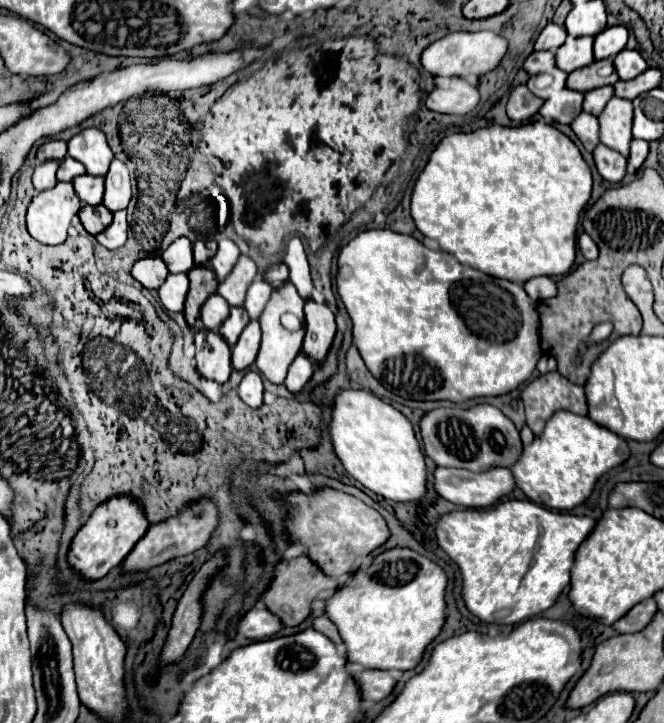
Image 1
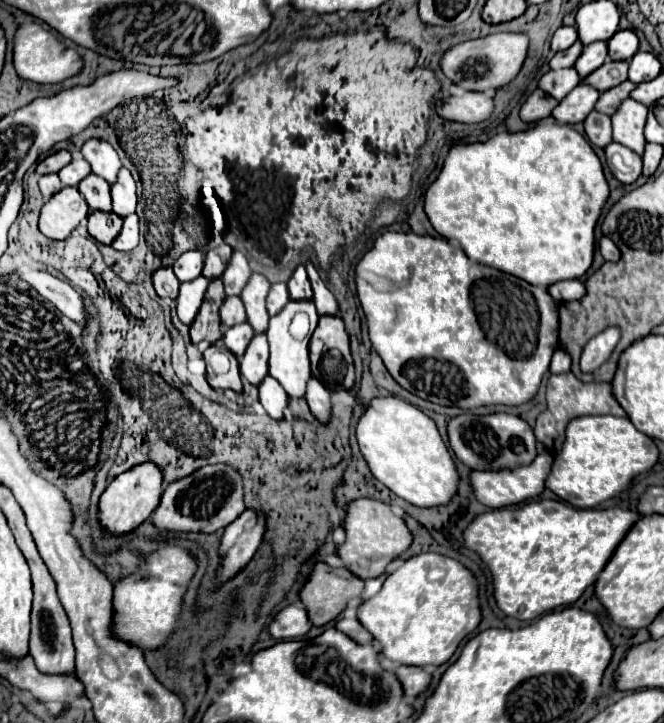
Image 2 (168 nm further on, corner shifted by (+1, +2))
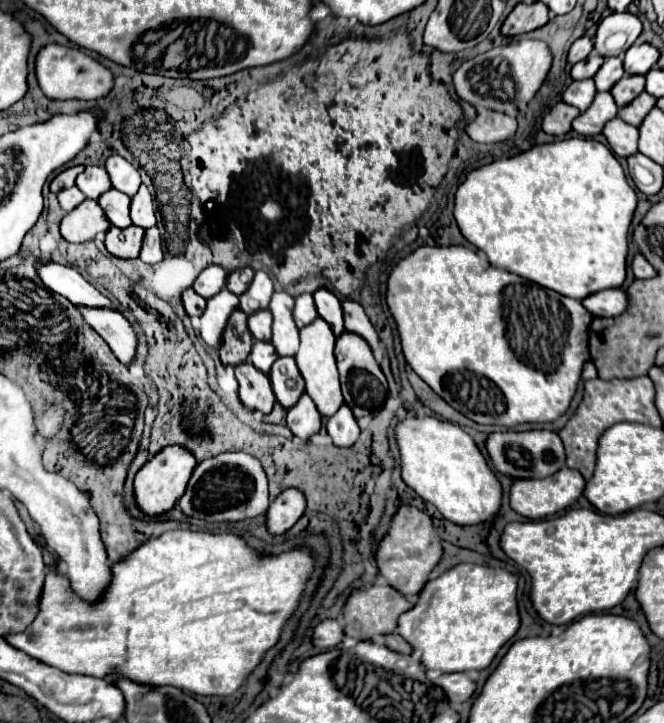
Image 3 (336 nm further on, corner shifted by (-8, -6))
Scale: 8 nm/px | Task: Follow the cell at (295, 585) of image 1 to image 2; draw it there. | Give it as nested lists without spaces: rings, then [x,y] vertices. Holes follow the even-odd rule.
[[[315,562],[311,574],[299,590],[299,600],[307,610],[309,622],[313,626],[323,626],[335,620],[347,602],[359,596],[361,590],[363,580],[353,576],[349,570]]]

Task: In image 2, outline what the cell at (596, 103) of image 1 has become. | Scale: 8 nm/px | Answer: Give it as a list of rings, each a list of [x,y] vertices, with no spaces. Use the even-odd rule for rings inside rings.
[[[623,82],[623,84],[619,84],[619,86],[615,86],[615,88],[611,88],[611,90],[605,90],[605,92],[601,92],[601,98],[597,100],[597,104],[595,104],[595,110],[599,110],[599,112],[605,112],[605,114],[613,114],[615,110],[617,110],[617,106],[619,106],[619,102],[623,100],[623,98],[627,98],[629,96],[629,90],[633,90],[633,82]]]

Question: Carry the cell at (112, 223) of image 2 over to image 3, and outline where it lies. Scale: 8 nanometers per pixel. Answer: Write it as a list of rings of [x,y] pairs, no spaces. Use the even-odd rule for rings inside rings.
[[[112,226],[106,234],[106,248],[112,256],[116,258],[138,258],[142,250],[142,240],[144,240],[144,230],[138,226],[130,228],[116,228]]]

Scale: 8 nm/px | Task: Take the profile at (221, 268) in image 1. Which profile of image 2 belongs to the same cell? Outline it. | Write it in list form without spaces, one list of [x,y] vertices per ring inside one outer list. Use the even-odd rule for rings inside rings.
[[[233,250],[231,258],[227,262],[227,268],[221,274],[225,294],[227,296],[233,296],[233,294],[237,296],[241,292],[241,286],[245,286],[245,282],[249,280],[249,274],[251,274],[251,268],[249,268],[245,256],[239,250]]]

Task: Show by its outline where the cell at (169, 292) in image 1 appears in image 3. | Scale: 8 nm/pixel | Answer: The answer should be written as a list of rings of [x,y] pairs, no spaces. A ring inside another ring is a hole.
[[[226,288],[222,290],[222,294],[216,294],[214,298],[208,300],[208,306],[206,306],[204,314],[200,316],[200,322],[202,322],[200,334],[208,346],[212,346],[212,348],[220,346],[224,328],[236,308],[240,308],[240,300],[236,294],[232,294]]]

